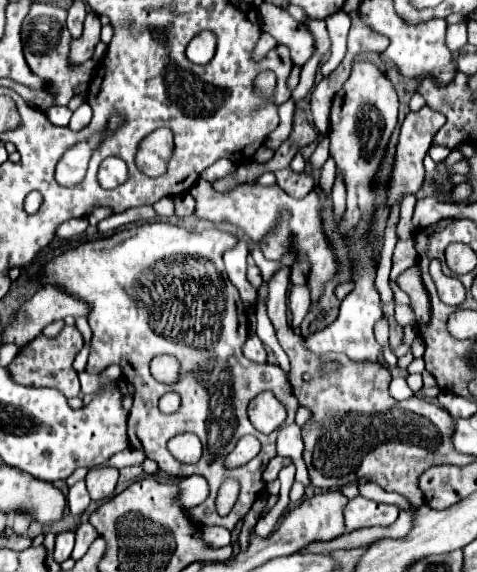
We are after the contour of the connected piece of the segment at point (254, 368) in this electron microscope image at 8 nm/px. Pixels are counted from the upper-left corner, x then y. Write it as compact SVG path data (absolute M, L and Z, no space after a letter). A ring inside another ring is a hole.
M144 223L144 225L132 227L132 229L118 231L110 237L86 241L74 249L62 251L60 255L52 257L46 263L46 275L42 275L38 279L40 285L54 285L90 305L88 325L94 333L94 347L90 347L86 373L90 373L90 375L100 373L108 363L116 363L122 367L124 379L134 385L134 405L128 414L127 428L130 447L146 451L146 457L154 459L158 463L158 467L168 475L174 475L174 477L200 475L200 477L204 477L210 485L210 495L204 503L200 503L192 509L186 509L186 517L190 517L190 521L194 521L196 525L224 525L230 531L236 527L236 523L240 519L244 519L244 515L250 511L250 507L264 491L264 481L262 481L262 473L266 469L264 465L268 465L268 461L276 455L276 435L262 435L260 431L256 431L252 427L252 423L246 415L248 401L262 391L274 391L274 395L288 409L286 423L294 423L294 415L298 409L298 401L296 401L294 393L290 391L284 371L278 365L252 363L242 355L242 345L249 336L248 323L246 323L246 317L242 317L244 313L238 311L238 299L240 299L238 289L230 283L226 269L224 269L224 261L222 261L222 255L228 249L236 247L236 243L238 243L238 239L234 235L218 231L218 229L206 229L200 235L190 235L186 229L180 229L170 223ZM156 355L172 355L178 359L180 369L182 369L180 381L166 385L166 383L156 381L150 375L148 365ZM168 391L176 391L182 397L180 409L170 415L166 415L158 409L158 399ZM186 431L198 435L204 445L204 455L198 465L180 463L166 449L166 443L170 437L174 437L178 433L186 433ZM242 435L256 435L258 441L262 443L262 449L246 465L226 471L222 467L224 457L234 449L236 441ZM228 477L232 477L240 483L240 495L238 495L236 505L228 513L228 517L222 517L222 515L218 515L214 501L216 501L216 493L218 493L220 485Z

